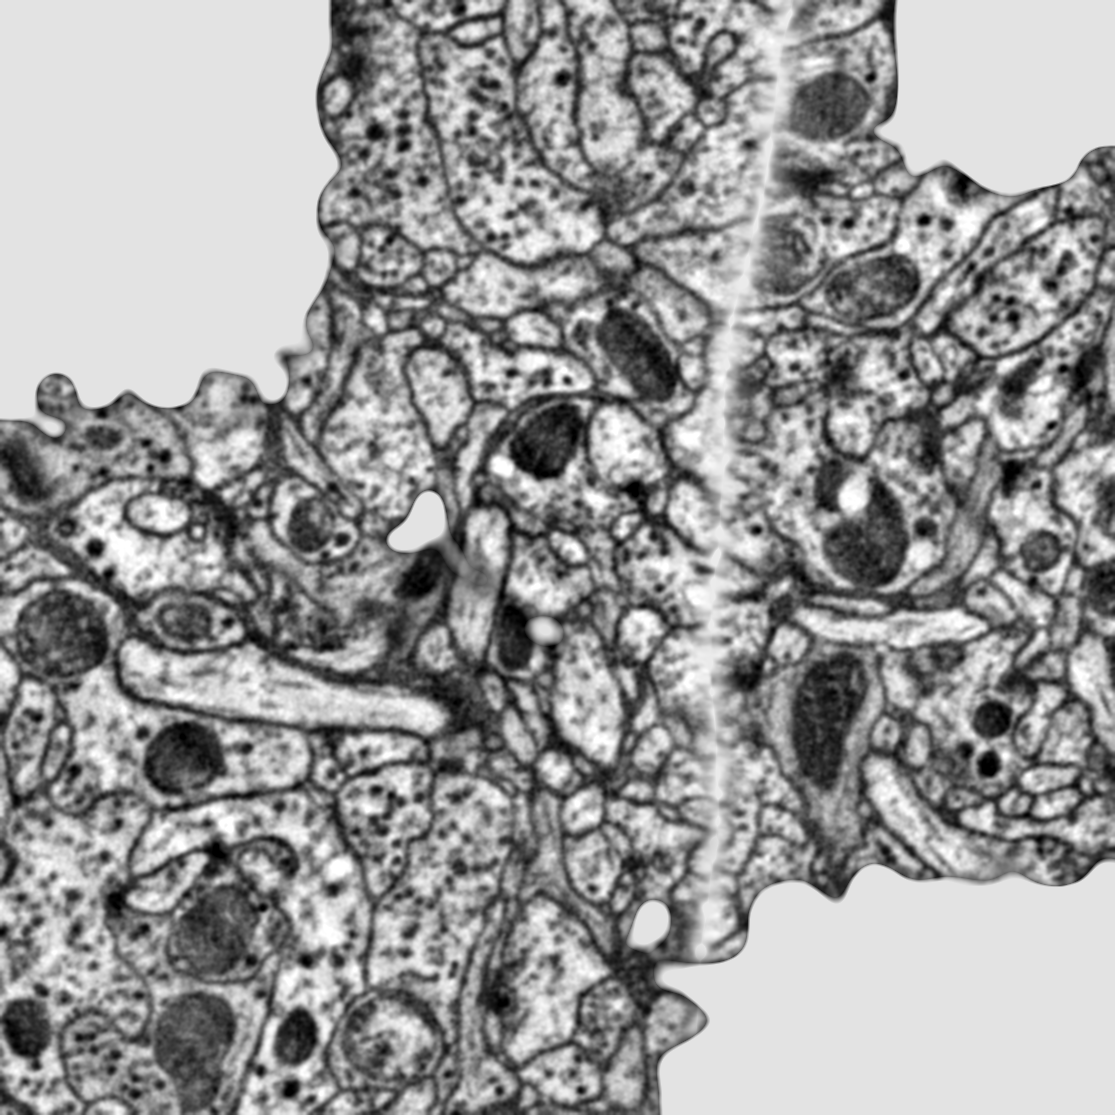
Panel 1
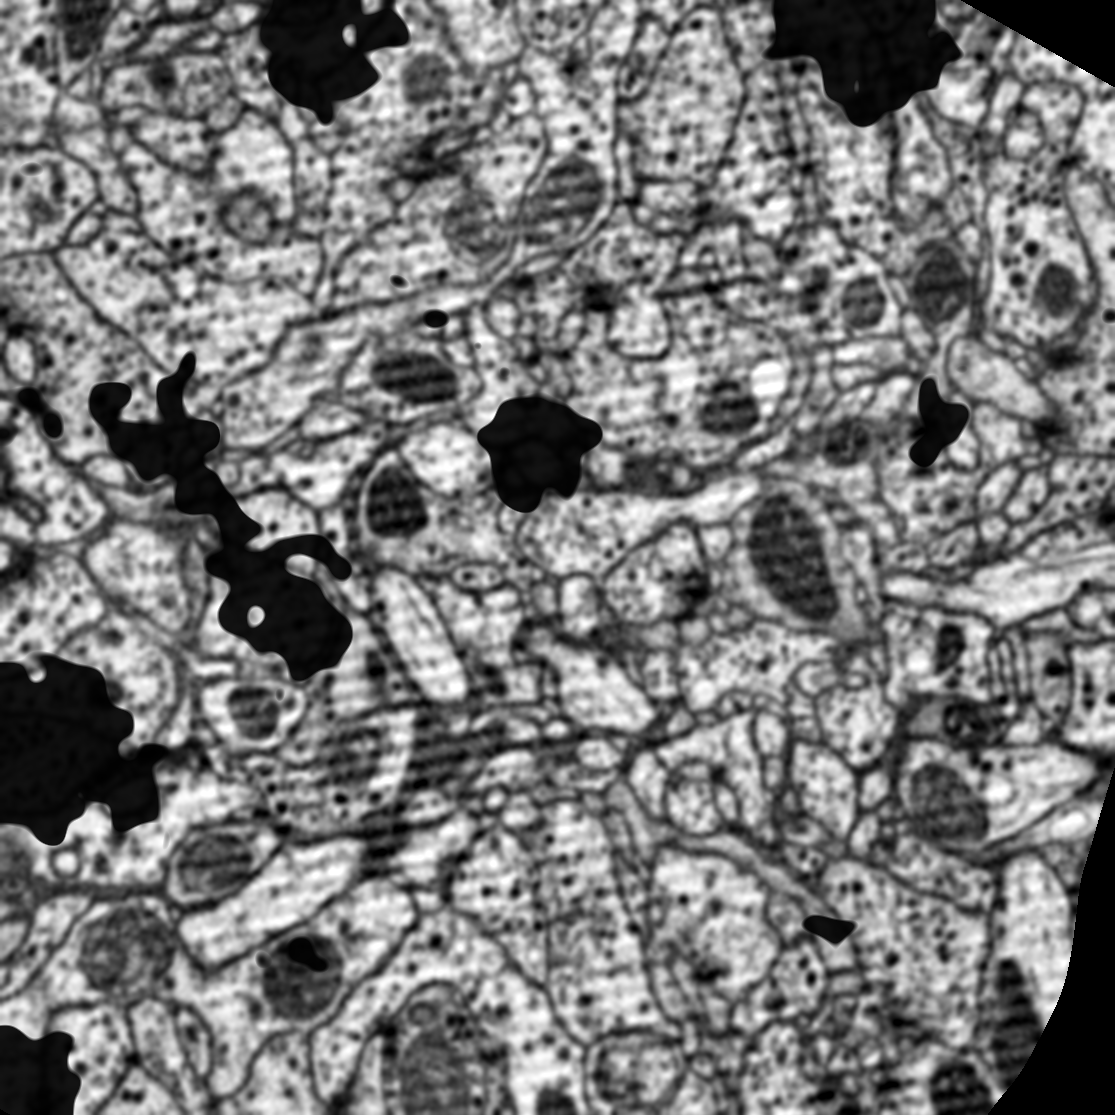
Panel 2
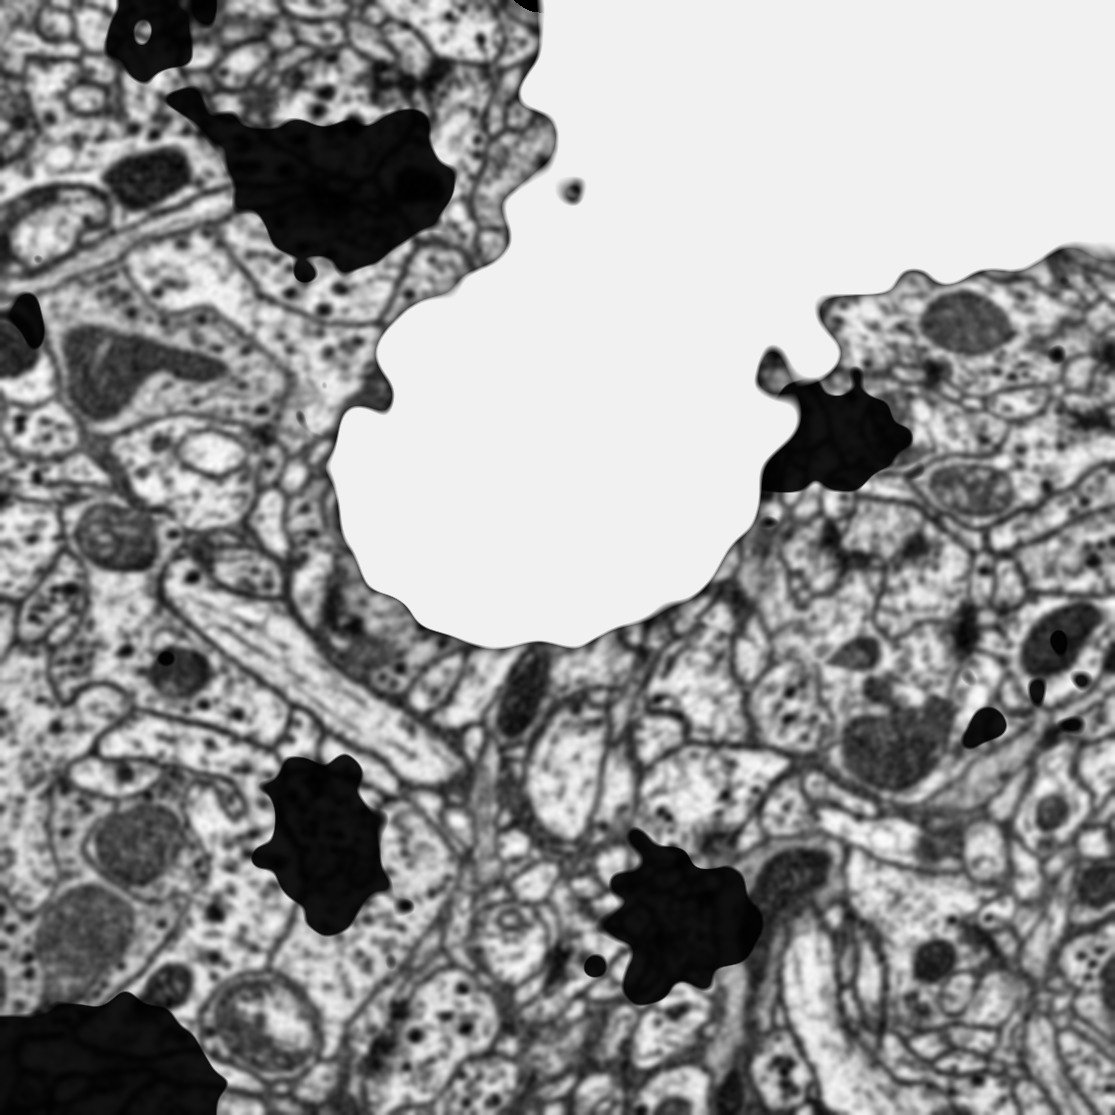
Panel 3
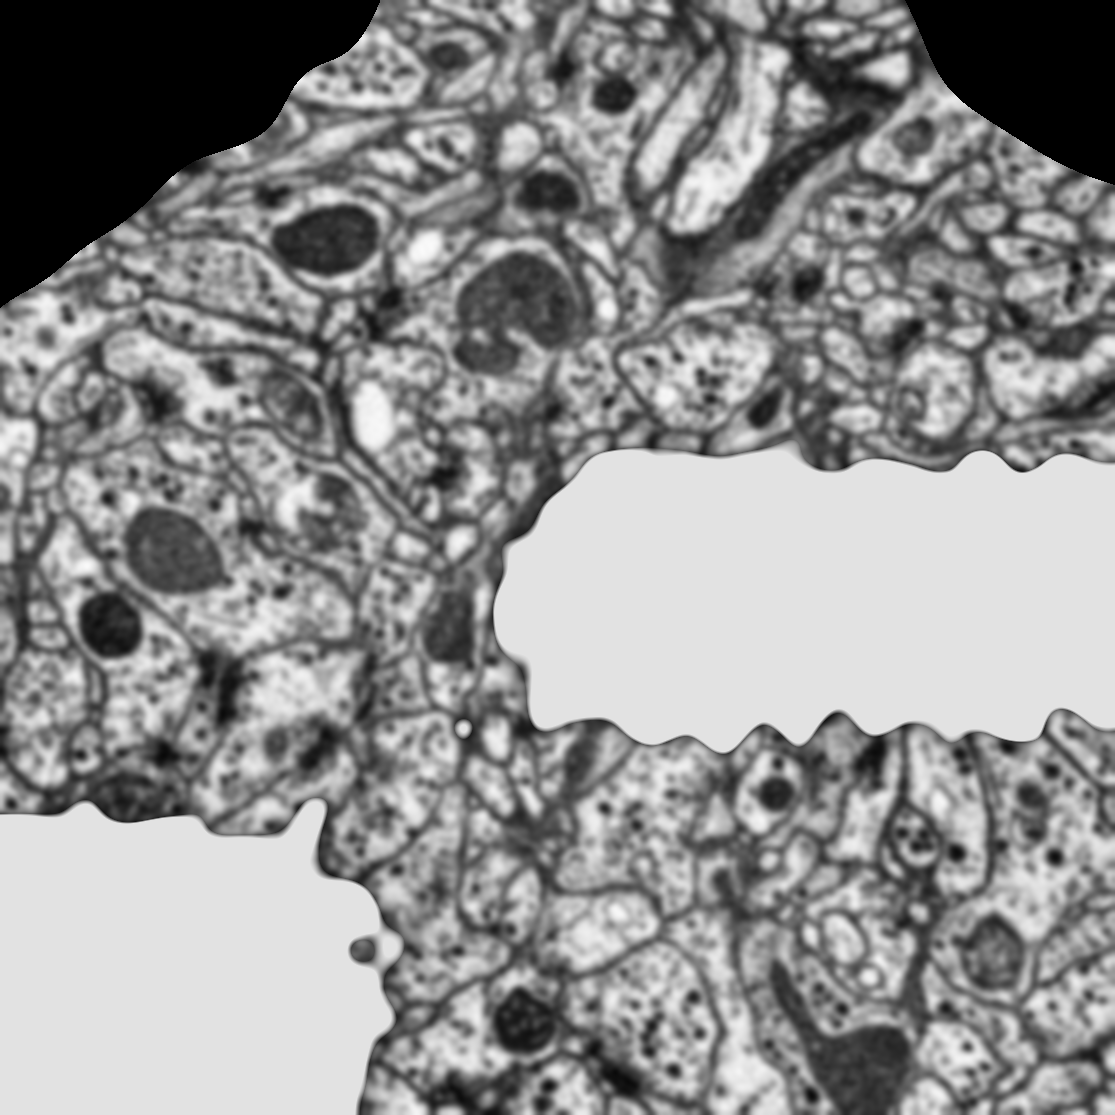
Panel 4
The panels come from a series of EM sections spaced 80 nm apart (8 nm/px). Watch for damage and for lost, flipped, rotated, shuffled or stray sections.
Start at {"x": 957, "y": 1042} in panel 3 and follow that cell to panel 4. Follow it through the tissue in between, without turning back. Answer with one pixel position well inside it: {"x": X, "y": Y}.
{"x": 613, "y": 3}

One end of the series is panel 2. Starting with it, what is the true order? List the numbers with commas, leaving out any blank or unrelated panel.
2, 1, 3, 4

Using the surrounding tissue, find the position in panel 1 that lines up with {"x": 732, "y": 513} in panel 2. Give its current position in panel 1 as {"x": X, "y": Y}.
{"x": 808, "y": 635}

